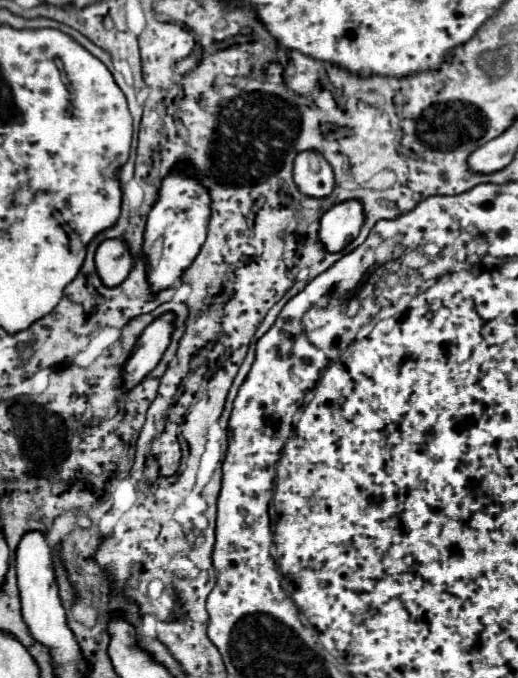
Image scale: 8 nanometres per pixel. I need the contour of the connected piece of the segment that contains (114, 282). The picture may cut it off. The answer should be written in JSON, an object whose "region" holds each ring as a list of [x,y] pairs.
{"region":[[[120,238],[104,240],[96,250],[96,270],[106,286],[118,286],[132,270],[132,254]]]}

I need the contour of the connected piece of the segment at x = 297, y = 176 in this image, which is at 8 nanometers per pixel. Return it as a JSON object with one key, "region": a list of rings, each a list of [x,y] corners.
{"region":[[[306,150],[294,160],[294,182],[302,194],[324,198],[334,190],[334,170],[320,152]]]}

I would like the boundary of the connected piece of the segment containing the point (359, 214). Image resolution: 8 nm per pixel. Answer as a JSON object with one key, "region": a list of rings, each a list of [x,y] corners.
{"region":[[[356,200],[340,202],[324,212],[320,220],[320,240],[324,242],[326,250],[338,252],[346,244],[350,244],[364,224],[364,206]]]}

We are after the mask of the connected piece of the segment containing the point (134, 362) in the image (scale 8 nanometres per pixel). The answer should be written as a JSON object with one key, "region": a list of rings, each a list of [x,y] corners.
{"region":[[[162,314],[152,324],[148,324],[146,330],[140,334],[140,340],[136,342],[134,352],[124,368],[124,388],[136,386],[160,362],[164,350],[170,344],[174,320],[176,314]]]}

